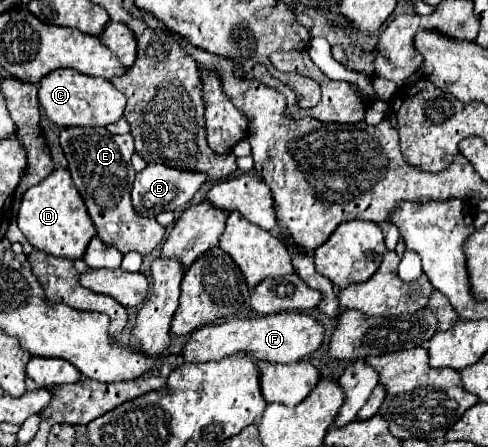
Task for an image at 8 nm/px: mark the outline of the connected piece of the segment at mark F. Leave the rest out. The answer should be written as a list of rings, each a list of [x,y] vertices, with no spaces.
[[[286,311],[264,315],[256,319],[230,319],[226,323],[212,323],[196,329],[190,341],[182,349],[182,357],[186,363],[200,363],[200,361],[218,361],[226,355],[246,351],[260,361],[272,363],[294,363],[300,361],[304,355],[316,351],[322,343],[324,327],[314,319],[300,311]]]

